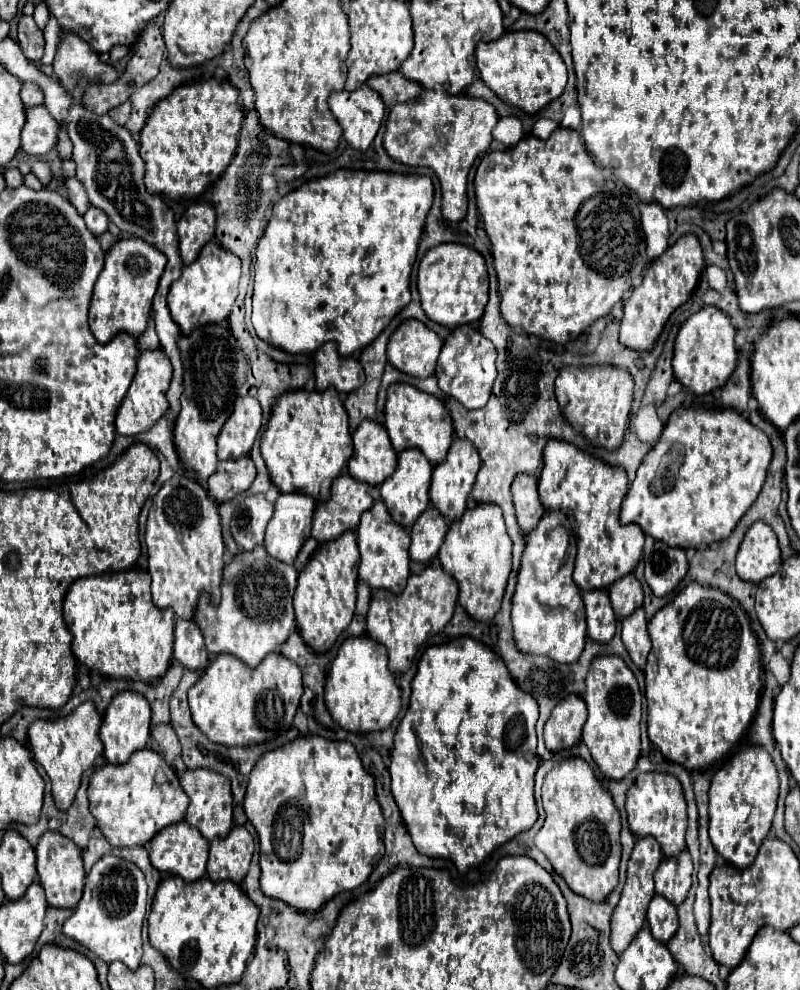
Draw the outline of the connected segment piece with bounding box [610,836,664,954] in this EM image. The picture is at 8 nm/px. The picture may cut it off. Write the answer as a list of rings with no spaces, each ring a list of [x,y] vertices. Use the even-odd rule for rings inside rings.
[[[644,836],[644,838],[638,838],[636,840],[636,846],[634,846],[634,852],[630,856],[630,862],[628,862],[628,878],[626,878],[626,886],[622,890],[622,896],[620,896],[620,902],[612,914],[612,934],[610,934],[610,946],[616,954],[622,954],[628,944],[632,942],[632,938],[640,932],[640,928],[644,926],[646,922],[646,910],[648,910],[648,904],[654,896],[654,872],[662,860],[662,850],[660,850],[660,844],[652,838],[652,836]]]

